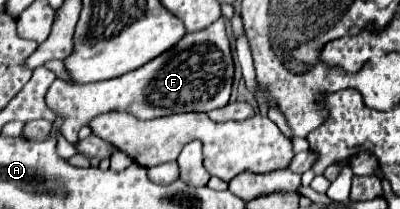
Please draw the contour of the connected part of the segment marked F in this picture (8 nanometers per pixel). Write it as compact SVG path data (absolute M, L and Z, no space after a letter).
M223 19L215 21L203 31L187 33L173 49L167 49L161 53L161 57L155 57L149 61L149 65L143 65L141 69L135 69L133 73L125 73L125 77L117 77L117 81L101 81L85 85L71 85L65 81L53 81L53 85L47 91L47 107L55 113L57 119L61 119L61 133L69 143L77 141L77 133L83 125L89 125L89 121L101 113L107 111L127 111L137 119L155 119L161 115L181 113L181 111L213 111L217 107L225 107L229 103L231 85L229 85L229 63L231 63L231 83L233 83L233 59L231 59L231 45L225 31Z

